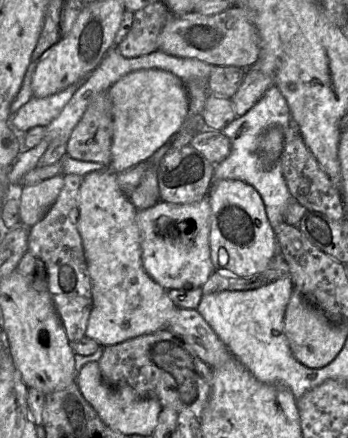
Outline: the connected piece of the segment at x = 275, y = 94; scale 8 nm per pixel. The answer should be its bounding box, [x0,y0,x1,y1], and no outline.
[213,85,294,229]

